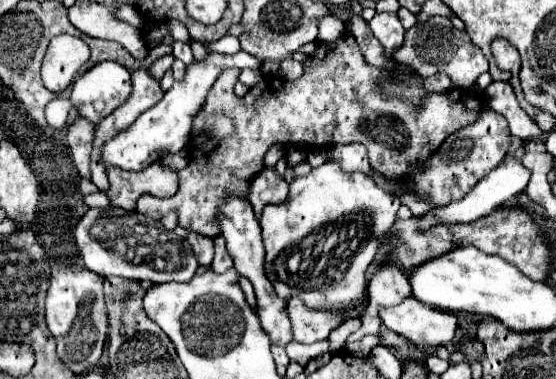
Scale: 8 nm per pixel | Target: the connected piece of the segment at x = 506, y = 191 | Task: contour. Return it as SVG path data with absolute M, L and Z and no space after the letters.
M506 157L498 163L498 167L494 167L484 179L480 179L462 199L458 201L452 201L448 205L442 205L442 207L434 207L430 209L428 213L416 217L416 225L420 231L426 231L438 223L472 223L484 215L490 215L494 209L502 207L506 201L514 199L518 193L524 191L524 187L528 185L528 179L530 179L530 169L526 169L518 159L514 157Z

